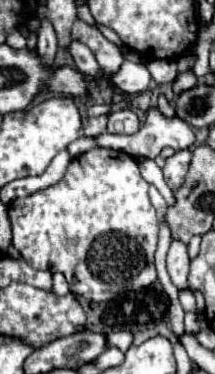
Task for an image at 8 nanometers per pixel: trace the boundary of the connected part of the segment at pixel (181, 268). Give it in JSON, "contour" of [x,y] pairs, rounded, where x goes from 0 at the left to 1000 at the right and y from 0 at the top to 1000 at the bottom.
{"contour":[[[842,644],[795,650],[786,682],[777,682],[777,719],[786,719],[805,762],[833,778],[860,778],[870,735],[879,735],[879,682],[870,682],[870,660]]]}

